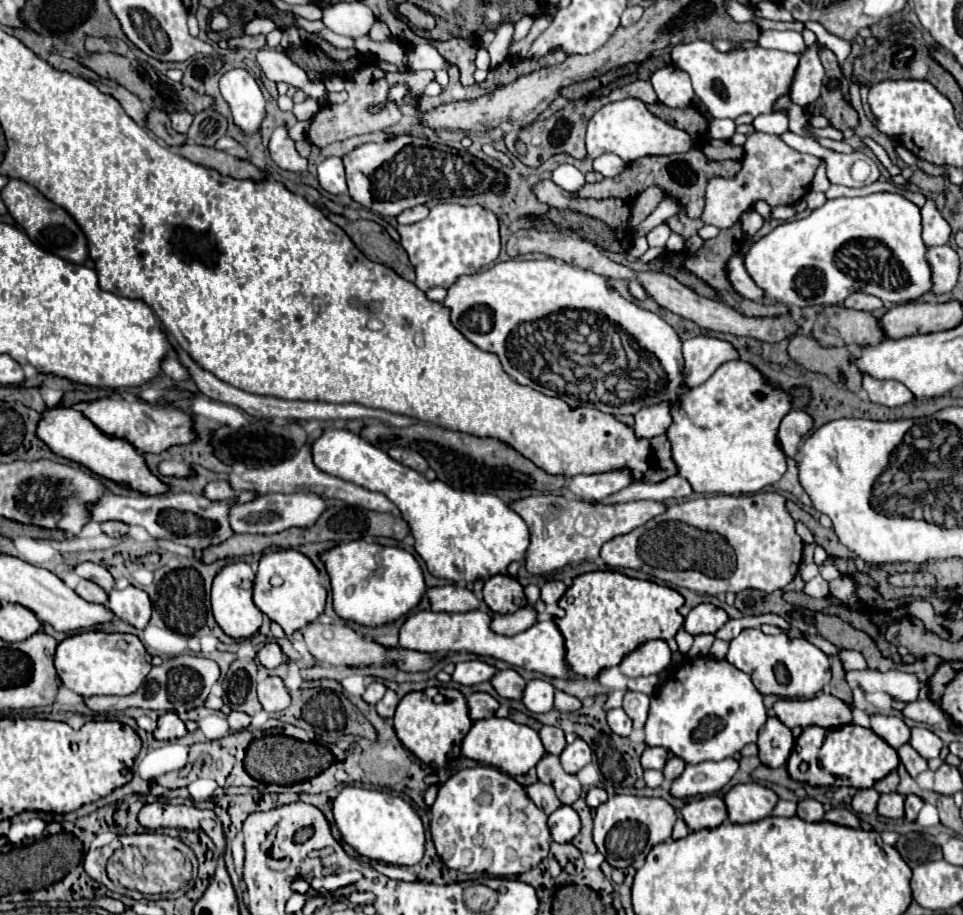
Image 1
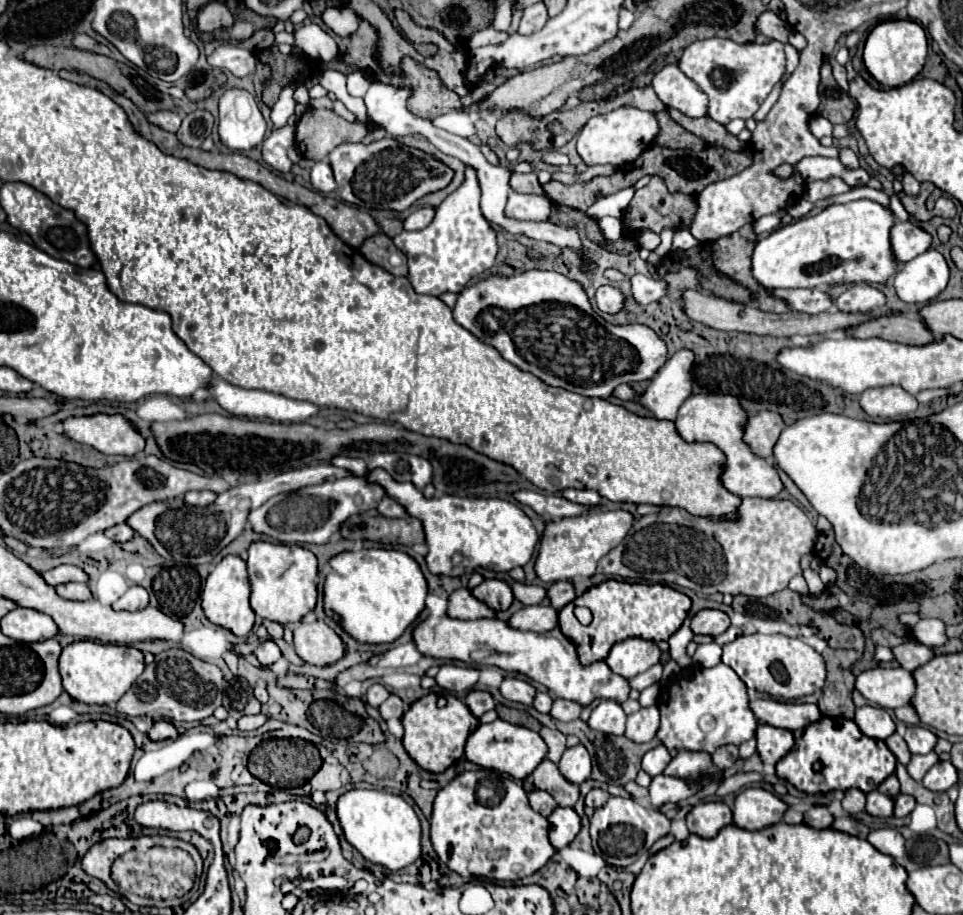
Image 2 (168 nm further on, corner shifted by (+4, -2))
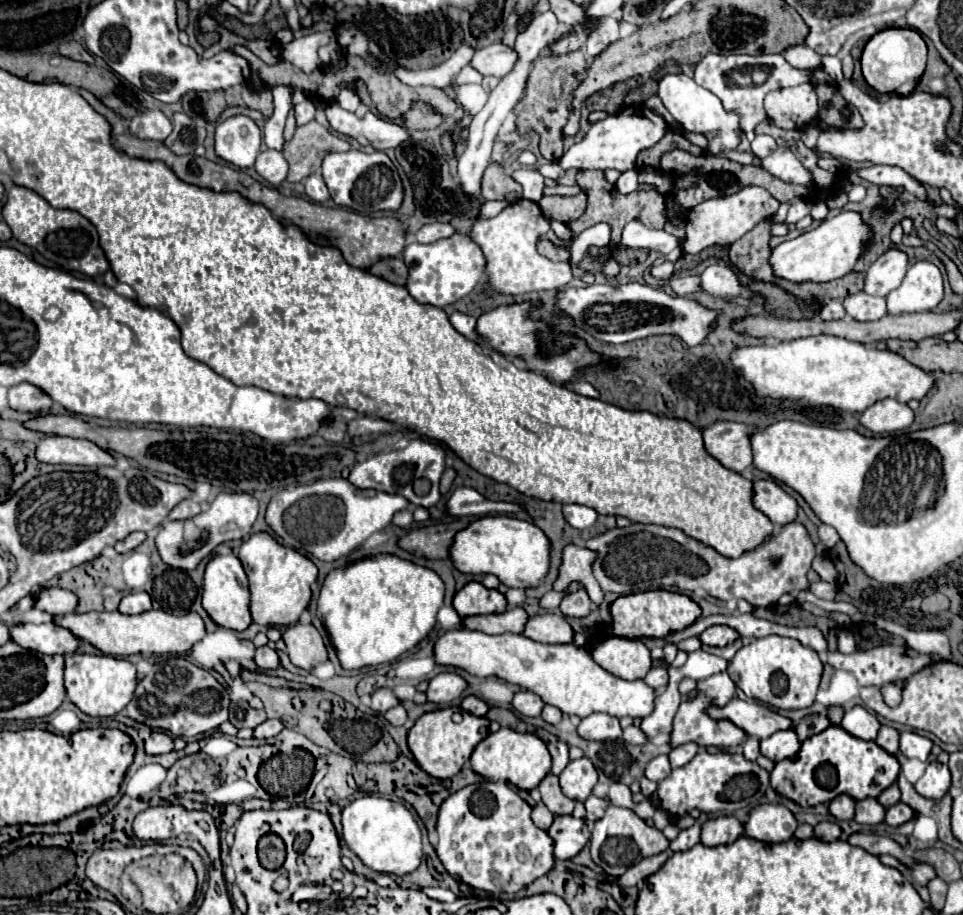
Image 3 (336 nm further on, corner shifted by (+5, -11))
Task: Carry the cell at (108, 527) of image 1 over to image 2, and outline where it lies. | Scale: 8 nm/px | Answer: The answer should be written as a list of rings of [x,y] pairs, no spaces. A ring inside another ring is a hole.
[[[117,524],[117,526],[111,526],[109,530],[105,530],[103,532],[107,538],[111,538],[111,540],[115,540],[115,542],[127,542],[127,540],[131,540],[133,536],[135,536],[135,532],[127,526],[127,524]]]

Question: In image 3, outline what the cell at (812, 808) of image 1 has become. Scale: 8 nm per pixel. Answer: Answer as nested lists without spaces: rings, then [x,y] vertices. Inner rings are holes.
[[[822,821],[814,827],[814,837],[820,841],[836,841],[840,839],[840,835],[842,835],[842,829],[830,821]]]

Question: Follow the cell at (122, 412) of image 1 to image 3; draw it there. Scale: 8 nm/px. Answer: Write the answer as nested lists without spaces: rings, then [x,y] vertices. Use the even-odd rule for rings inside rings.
[[[48,435],[36,443],[36,459],[52,465],[116,465],[108,451],[86,439]]]

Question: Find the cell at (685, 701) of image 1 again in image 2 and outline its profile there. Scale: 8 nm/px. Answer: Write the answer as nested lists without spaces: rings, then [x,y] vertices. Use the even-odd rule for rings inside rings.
[[[723,662],[713,668],[693,666],[691,676],[679,674],[663,692],[663,698],[657,706],[661,712],[661,724],[655,738],[669,750],[675,748],[713,754],[725,744],[741,746],[743,742],[755,738],[759,724],[753,710],[749,710],[745,682]]]

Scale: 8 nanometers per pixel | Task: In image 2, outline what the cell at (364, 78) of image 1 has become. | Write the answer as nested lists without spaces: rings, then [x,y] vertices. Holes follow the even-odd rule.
[[[309,108],[299,120],[297,144],[305,158],[323,160],[335,146],[345,142],[361,142],[369,132],[369,124],[347,122],[333,110],[321,110],[321,116],[313,116],[313,108]]]

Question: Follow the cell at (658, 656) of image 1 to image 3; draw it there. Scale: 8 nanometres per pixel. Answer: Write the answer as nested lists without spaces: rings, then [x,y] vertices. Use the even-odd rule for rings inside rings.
[[[596,635],[590,639],[592,659],[606,671],[622,679],[642,679],[650,665],[650,651],[638,639],[624,639],[618,635]]]

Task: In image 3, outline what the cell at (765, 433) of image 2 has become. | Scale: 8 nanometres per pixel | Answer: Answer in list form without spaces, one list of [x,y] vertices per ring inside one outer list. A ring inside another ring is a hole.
[[[716,421],[702,431],[704,447],[724,467],[742,473],[746,467],[752,465],[752,431],[754,427],[748,427],[744,423]]]

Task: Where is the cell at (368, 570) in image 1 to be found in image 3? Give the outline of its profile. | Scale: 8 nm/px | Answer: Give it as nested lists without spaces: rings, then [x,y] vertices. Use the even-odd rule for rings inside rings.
[[[380,553],[328,573],[318,597],[318,617],[330,635],[340,665],[360,669],[390,663],[416,647],[432,633],[442,605],[444,583],[432,569]]]

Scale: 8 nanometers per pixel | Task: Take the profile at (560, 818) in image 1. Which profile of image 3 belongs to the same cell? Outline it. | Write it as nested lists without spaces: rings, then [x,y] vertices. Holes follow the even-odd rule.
[[[558,815],[548,835],[554,841],[554,857],[564,861],[578,855],[590,839],[590,831],[584,819],[576,819],[572,815]]]

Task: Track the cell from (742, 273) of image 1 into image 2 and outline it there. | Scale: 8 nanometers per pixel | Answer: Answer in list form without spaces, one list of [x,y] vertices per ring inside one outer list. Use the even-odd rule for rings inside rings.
[[[773,290],[775,298],[785,300],[793,310],[807,312],[807,314],[819,314],[831,308],[831,298],[825,290]]]

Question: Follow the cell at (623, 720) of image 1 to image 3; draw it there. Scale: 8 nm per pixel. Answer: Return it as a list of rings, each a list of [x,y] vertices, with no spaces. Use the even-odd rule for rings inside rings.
[[[592,713],[584,717],[576,731],[580,737],[590,741],[608,741],[608,739],[618,739],[622,735],[618,719],[606,713]]]

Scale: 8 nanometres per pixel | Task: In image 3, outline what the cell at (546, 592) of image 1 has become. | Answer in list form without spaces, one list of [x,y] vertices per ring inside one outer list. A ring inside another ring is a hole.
[[[584,589],[566,595],[564,601],[560,603],[560,611],[566,617],[578,617],[580,619],[580,617],[586,617],[590,613],[590,609],[592,609],[592,601]]]

